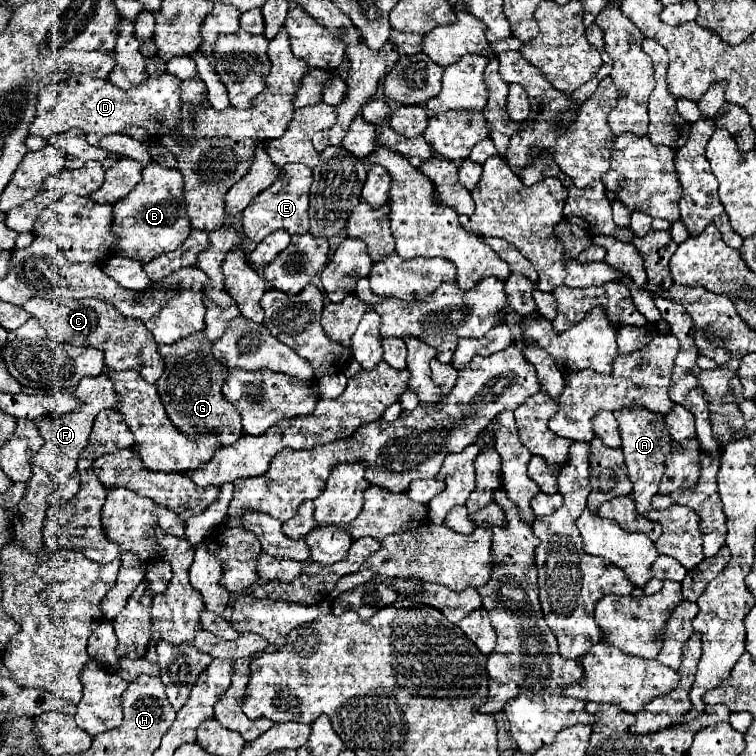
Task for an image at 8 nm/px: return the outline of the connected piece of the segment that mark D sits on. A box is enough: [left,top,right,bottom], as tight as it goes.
[30,73,188,149]

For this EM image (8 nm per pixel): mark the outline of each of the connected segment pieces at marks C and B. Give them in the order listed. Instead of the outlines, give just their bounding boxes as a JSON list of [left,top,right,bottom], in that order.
[[22,297,164,383],[112,163,190,263]]

